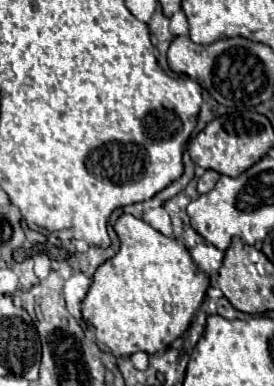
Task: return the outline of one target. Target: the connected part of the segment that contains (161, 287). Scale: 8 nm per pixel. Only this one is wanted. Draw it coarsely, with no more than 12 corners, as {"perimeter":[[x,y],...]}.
{"perimeter":[[122,213],[82,319],[114,357],[188,331],[210,279]]}

